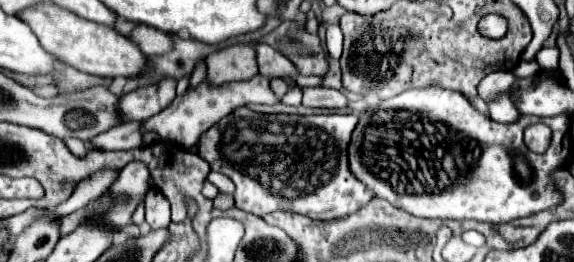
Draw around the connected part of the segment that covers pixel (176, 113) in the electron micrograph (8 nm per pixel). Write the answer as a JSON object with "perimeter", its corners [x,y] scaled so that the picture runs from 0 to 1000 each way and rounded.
{"perimeter":[[[453,282],[439,290],[436,305],[394,313],[383,328],[369,328],[359,305],[352,305],[341,336],[328,336],[317,366],[307,366],[307,382],[293,412],[286,412],[279,435],[254,458],[247,481],[247,504],[272,496],[282,534],[314,550],[314,565],[334,565],[355,496],[383,466],[390,443],[404,435],[411,412],[436,405],[436,397],[481,397],[481,389],[484,382],[470,344],[470,305]]]}

